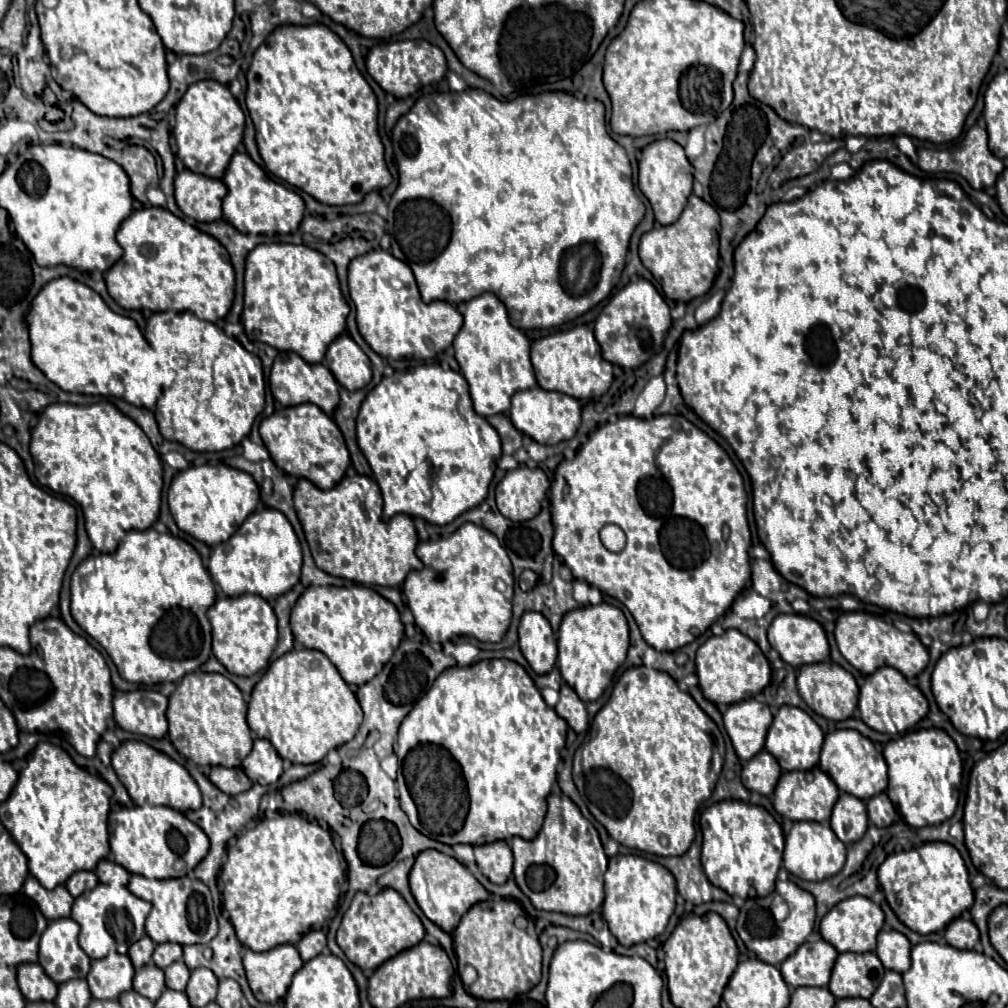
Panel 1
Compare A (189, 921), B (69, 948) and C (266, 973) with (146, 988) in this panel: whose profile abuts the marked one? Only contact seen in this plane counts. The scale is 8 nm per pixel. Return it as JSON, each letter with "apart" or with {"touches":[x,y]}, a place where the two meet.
{"A":"apart","B":"apart","C":"apart"}

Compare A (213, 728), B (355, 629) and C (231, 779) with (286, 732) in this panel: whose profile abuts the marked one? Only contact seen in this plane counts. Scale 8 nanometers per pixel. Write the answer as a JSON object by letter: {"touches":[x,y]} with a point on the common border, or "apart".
{"A":{"touches":[247,721]},"B":{"touches":[329,660]},"C":"apart"}

